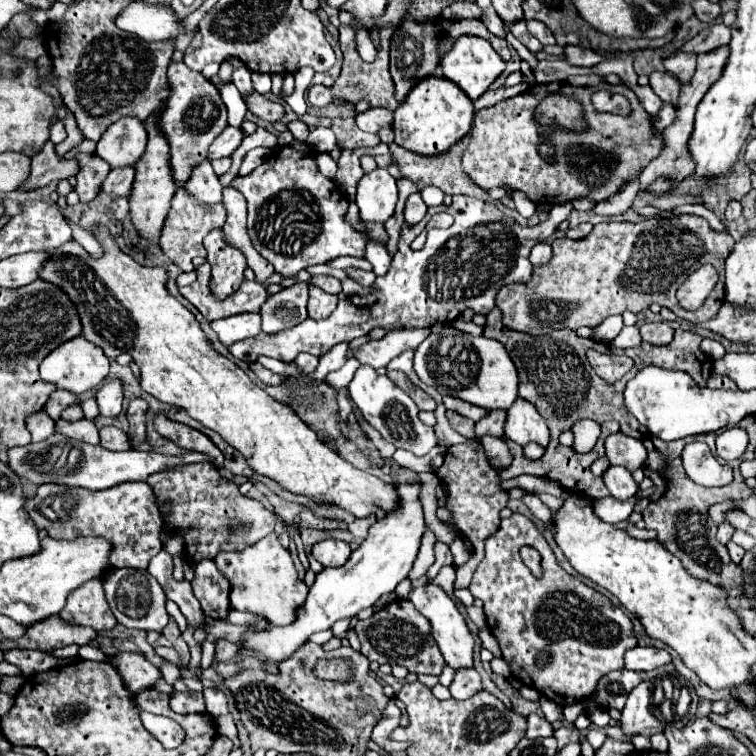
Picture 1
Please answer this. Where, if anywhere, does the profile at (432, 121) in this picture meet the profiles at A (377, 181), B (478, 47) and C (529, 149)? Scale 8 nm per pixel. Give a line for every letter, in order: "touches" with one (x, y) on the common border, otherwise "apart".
A: apart
B: touches (459, 88)
C: touches (472, 123)

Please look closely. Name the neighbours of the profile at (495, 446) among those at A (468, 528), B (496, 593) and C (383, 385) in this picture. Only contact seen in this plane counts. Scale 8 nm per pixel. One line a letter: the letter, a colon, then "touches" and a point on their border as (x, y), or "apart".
A: touches (487, 461)
B: apart
C: apart

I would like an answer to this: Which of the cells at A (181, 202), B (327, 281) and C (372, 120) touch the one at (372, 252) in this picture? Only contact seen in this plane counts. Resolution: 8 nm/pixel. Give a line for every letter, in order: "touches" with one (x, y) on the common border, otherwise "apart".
A: apart
B: apart
C: apart

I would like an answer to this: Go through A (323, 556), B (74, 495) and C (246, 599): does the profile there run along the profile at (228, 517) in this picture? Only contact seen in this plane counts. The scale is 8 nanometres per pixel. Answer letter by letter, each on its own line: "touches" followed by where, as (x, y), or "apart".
A: apart
B: touches (153, 494)
C: touches (246, 546)

